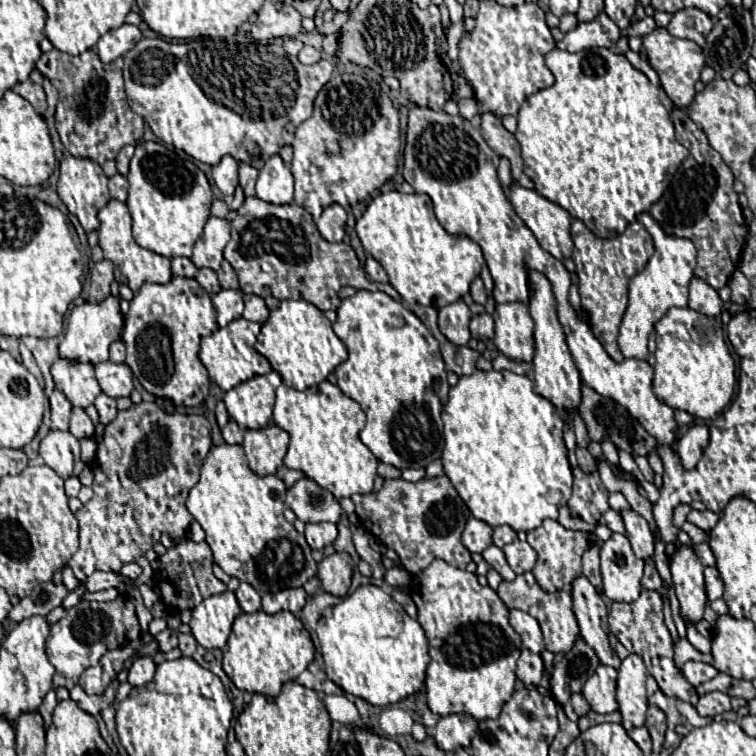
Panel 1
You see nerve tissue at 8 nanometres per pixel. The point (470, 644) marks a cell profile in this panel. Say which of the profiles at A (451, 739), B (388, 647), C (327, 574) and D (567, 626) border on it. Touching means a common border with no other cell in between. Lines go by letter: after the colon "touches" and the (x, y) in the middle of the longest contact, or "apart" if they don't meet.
A: touches (460, 712)
B: touches (428, 650)
C: apart
D: touches (502, 600)

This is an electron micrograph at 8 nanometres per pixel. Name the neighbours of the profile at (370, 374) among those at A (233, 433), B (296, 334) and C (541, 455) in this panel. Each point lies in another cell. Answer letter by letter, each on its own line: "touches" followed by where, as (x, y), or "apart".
A: apart
B: touches (343, 343)
C: touches (442, 422)

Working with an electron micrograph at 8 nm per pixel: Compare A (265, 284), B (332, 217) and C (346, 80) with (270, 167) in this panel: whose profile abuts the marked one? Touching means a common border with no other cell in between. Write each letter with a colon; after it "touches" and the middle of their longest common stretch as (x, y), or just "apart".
A: touches (270, 201)
B: apart
C: touches (294, 182)

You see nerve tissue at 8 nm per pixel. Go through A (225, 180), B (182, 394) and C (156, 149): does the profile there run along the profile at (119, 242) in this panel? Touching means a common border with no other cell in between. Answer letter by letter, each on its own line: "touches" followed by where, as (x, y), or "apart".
A: apart
B: touches (154, 282)
C: touches (136, 241)

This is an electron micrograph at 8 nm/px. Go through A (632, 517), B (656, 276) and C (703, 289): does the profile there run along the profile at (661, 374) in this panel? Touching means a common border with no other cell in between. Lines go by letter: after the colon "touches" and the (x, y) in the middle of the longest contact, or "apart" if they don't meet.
A: apart
B: touches (665, 313)
C: touches (701, 312)

